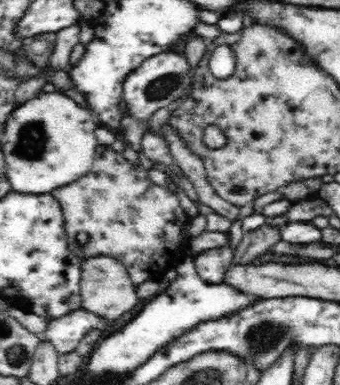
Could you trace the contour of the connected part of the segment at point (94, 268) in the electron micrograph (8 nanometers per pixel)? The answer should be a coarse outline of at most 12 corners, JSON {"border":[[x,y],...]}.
{"border":[[116,258],[81,262],[84,310],[104,321],[140,301]]}

